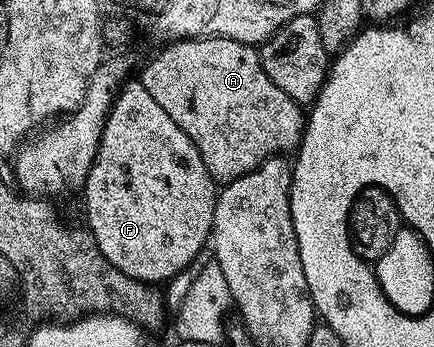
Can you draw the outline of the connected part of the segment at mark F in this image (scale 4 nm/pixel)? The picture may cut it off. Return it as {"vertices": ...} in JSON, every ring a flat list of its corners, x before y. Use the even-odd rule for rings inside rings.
{"vertices":[[129,79,116,93,96,157,82,185,83,192,84,216,88,219,86,227,92,233,102,258,122,274,143,284,160,286,175,280,179,272,193,267,191,264,196,255,209,243,217,181,206,170,206,162,202,162,202,154,198,154,194,142,186,138,186,130,182,130,182,126,178,126,178,122,174,122,158,102,154,102,150,90,146,90,139,79]]}

